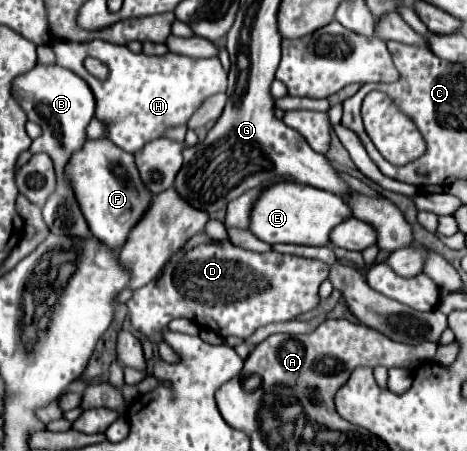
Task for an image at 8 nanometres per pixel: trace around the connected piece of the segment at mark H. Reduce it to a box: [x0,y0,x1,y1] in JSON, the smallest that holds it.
[49,40,227,154]

